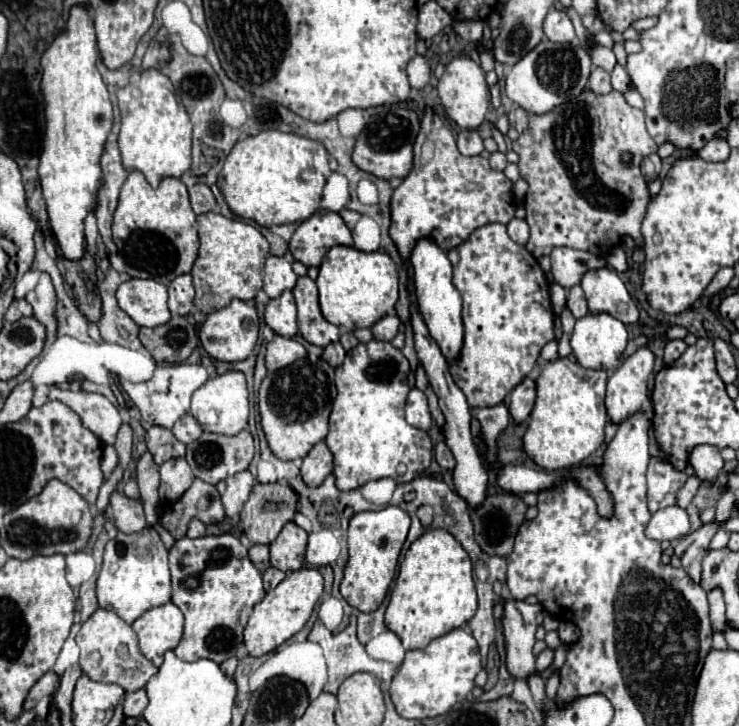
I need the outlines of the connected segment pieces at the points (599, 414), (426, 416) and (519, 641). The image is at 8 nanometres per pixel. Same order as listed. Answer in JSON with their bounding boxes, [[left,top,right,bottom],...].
[[524,358,608,472],[406,388,432,430],[504,598,544,680]]

